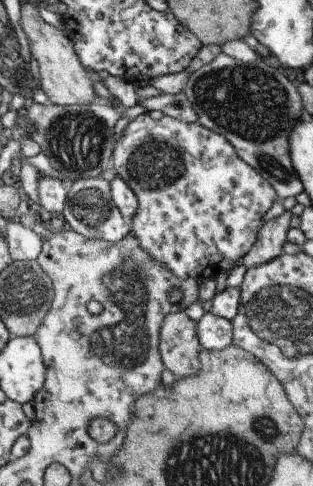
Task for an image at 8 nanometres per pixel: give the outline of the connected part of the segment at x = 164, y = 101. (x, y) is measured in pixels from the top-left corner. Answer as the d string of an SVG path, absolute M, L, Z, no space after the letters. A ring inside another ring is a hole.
M159 94L156 97L143 99L139 103L146 112L158 109L165 116L170 116L186 123L200 121L191 101L186 94Z

